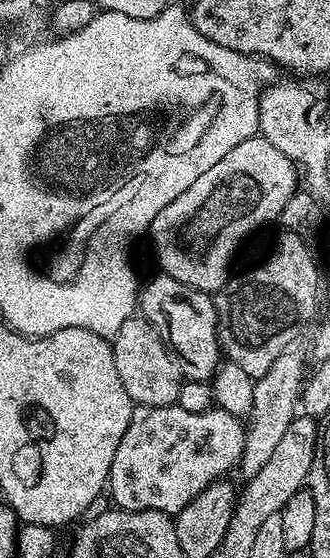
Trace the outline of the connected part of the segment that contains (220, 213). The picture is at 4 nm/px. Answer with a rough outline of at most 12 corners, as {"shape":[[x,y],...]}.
{"shape":[[233,146],[149,229],[162,275],[214,294],[278,221],[297,165]]}

